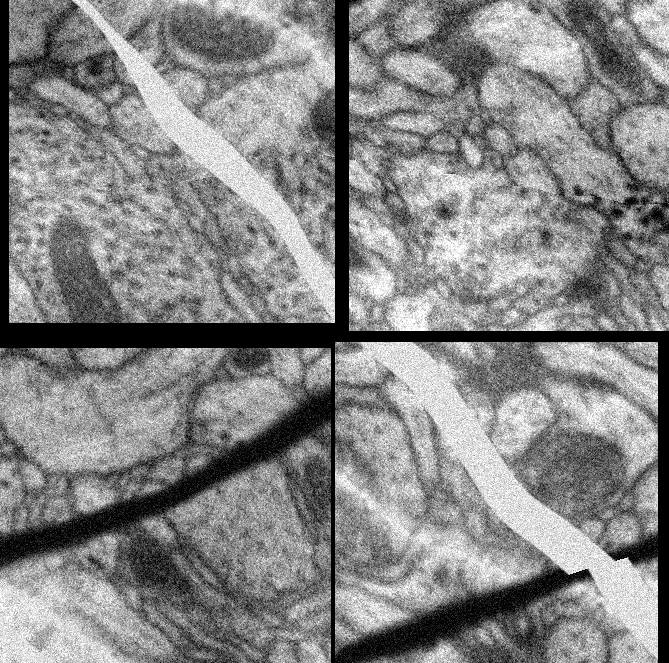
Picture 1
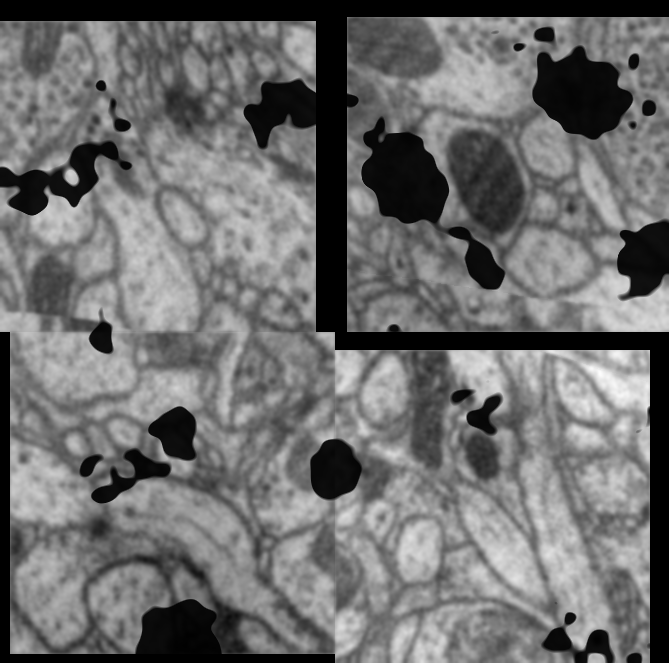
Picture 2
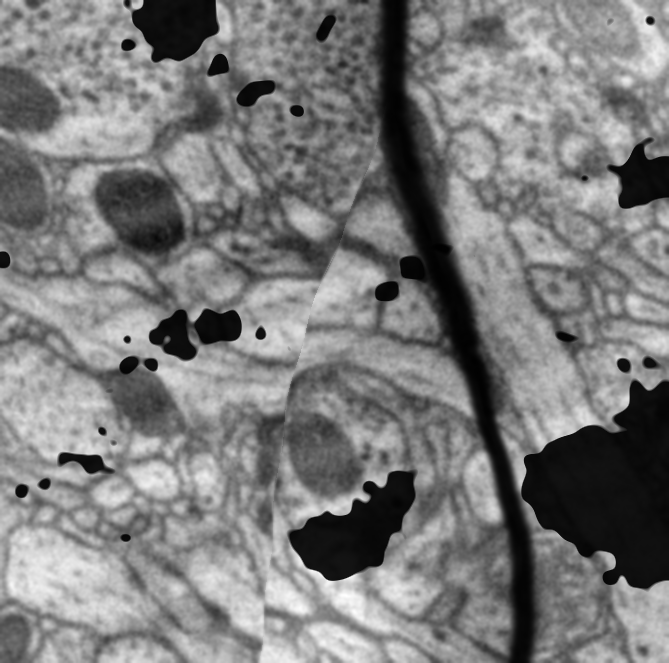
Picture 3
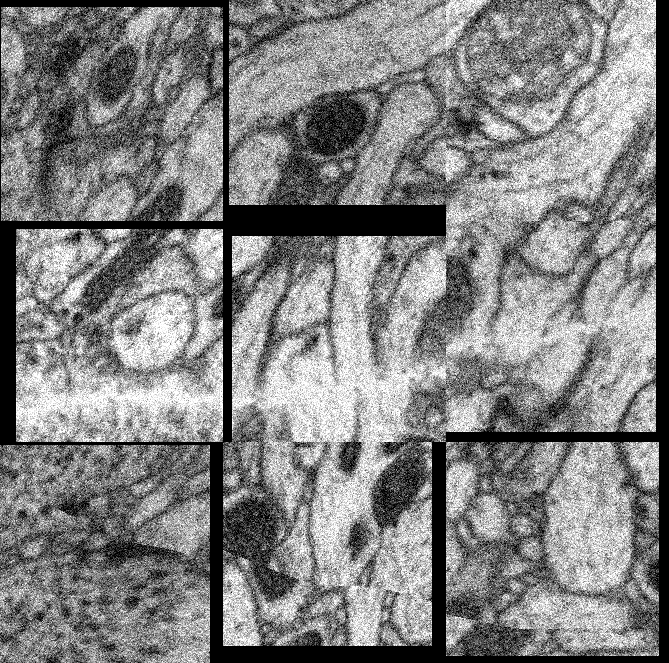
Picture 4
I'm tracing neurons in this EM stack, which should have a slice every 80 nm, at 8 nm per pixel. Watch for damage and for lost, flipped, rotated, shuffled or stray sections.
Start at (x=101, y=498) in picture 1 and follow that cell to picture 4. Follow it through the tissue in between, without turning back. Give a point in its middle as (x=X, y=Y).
(x=458, y=486)

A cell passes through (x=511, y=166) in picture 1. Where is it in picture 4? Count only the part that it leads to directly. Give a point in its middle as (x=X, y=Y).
(x=104, y=214)

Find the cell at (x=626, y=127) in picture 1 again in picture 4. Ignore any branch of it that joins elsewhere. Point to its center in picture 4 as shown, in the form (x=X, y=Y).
(x=153, y=333)

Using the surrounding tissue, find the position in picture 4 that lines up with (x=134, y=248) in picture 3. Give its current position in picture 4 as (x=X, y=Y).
(x=281, y=533)

